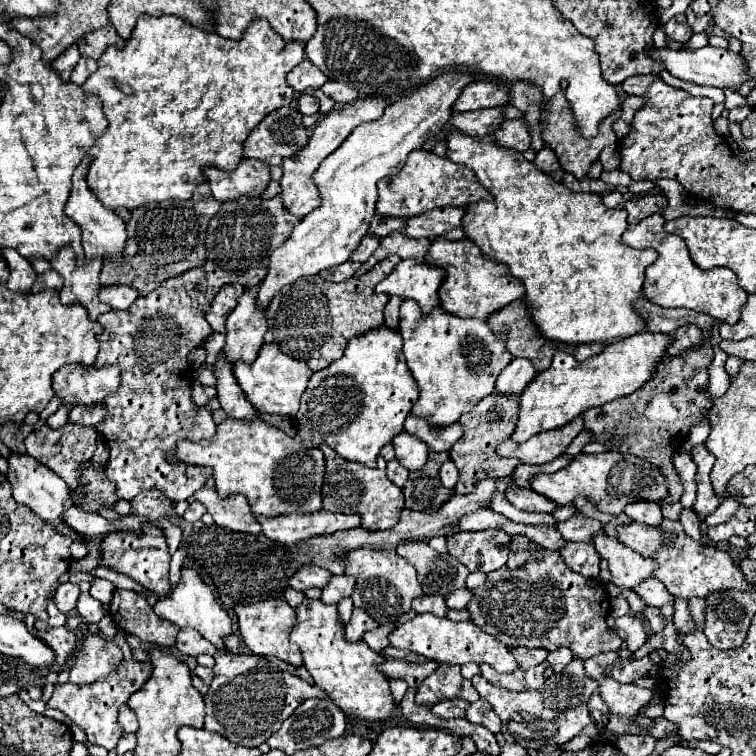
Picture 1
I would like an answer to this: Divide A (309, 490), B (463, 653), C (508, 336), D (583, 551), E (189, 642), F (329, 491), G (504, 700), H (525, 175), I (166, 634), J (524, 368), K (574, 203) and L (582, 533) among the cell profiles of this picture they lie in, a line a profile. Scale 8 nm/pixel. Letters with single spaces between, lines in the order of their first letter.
A
B
C
D
E
F
G
H K
I
J
L

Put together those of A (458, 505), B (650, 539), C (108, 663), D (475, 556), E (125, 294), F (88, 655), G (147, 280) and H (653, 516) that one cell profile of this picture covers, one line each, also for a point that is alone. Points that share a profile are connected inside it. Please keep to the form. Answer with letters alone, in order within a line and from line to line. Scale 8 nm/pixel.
A
B
C F
D
E
G
H

